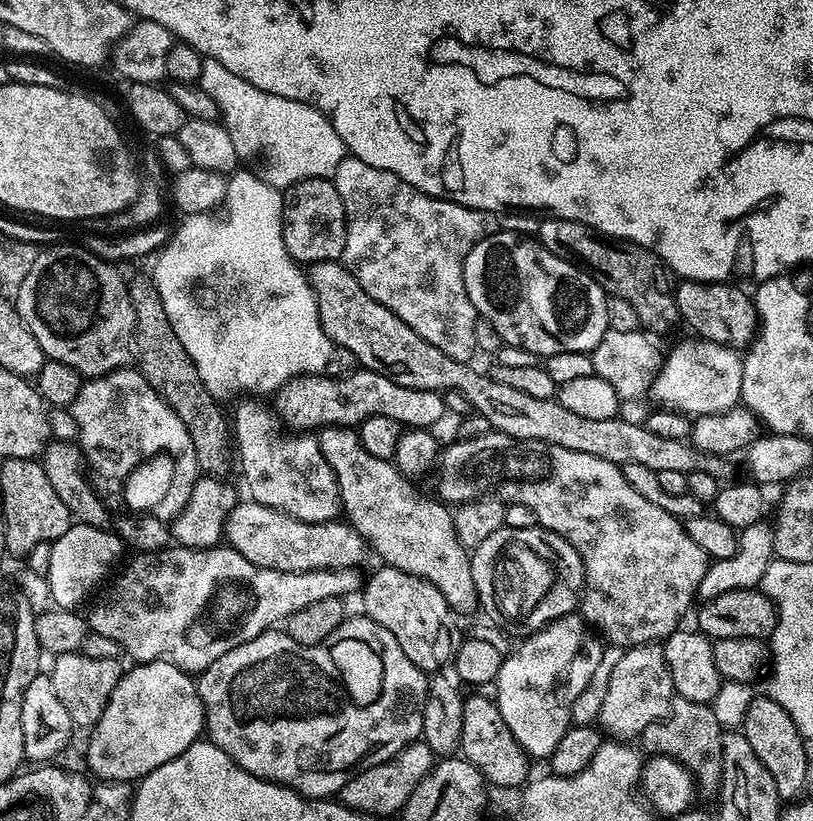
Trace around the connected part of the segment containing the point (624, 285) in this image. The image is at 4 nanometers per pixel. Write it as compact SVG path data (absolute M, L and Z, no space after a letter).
M559 218L544 219L548 220L540 224L540 245L558 258L575 261L600 283L608 296L630 302L630 306L634 306L638 313L641 329L649 333L668 332L678 324L673 273L650 249L632 244L628 240L605 238L582 222Z

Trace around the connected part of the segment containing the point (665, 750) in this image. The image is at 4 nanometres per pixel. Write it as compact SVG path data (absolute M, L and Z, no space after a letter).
M673 699L668 716L658 722L650 722L646 730L638 737L644 743L643 751L653 756L669 756L678 761L694 781L695 787L704 792L719 793L720 783L724 777L722 762L722 738L725 729L721 727L715 710L707 704Z

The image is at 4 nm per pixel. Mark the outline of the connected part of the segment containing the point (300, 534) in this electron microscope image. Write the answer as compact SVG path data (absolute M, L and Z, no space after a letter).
M251 498L238 502L224 522L223 539L246 562L270 570L283 572L309 572L319 568L356 568L364 560L366 542L352 529L352 525L339 519L324 524L311 524L287 516L270 506L255 504Z

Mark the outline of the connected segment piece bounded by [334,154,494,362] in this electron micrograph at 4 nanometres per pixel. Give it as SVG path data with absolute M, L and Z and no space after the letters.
M351 154L345 155L344 160L338 162L334 183L342 198L344 217L346 218L346 246L344 247L342 263L344 267L350 270L350 274L354 274L358 286L362 286L362 290L366 290L366 294L370 294L370 298L382 302L382 306L386 306L386 310L398 314L398 318L402 318L402 322L406 322L406 326L410 326L410 330L414 330L414 334L426 338L426 342L430 342L430 346L438 346L438 350L442 350L442 354L455 360L471 361L473 359L471 356L477 355L478 352L474 342L474 326L478 317L474 302L470 302L470 294L466 294L464 263L474 245L487 238L493 231L493 217L482 210L467 208L453 200L427 196L424 192L419 192L417 188L407 184L402 178L398 178L398 174L390 174L390 170L378 170L378 166L370 166L370 162L362 162L357 156Z

